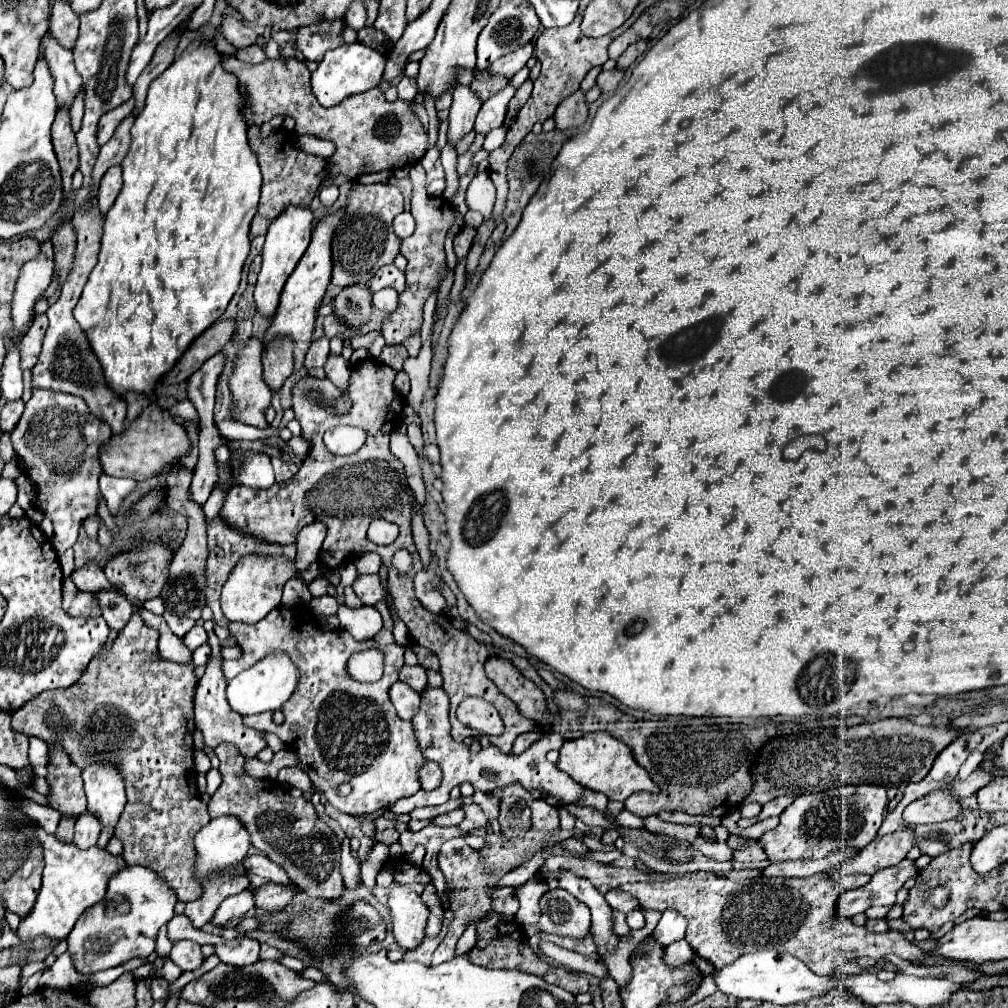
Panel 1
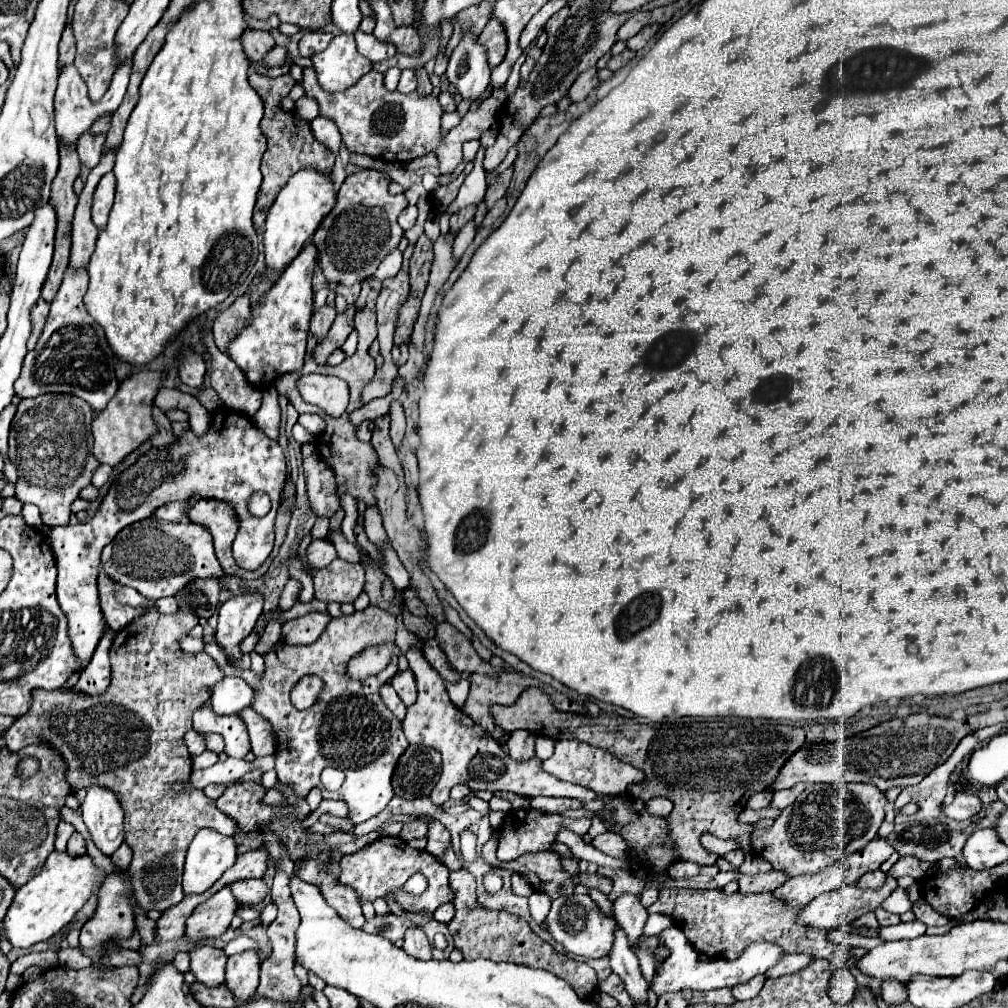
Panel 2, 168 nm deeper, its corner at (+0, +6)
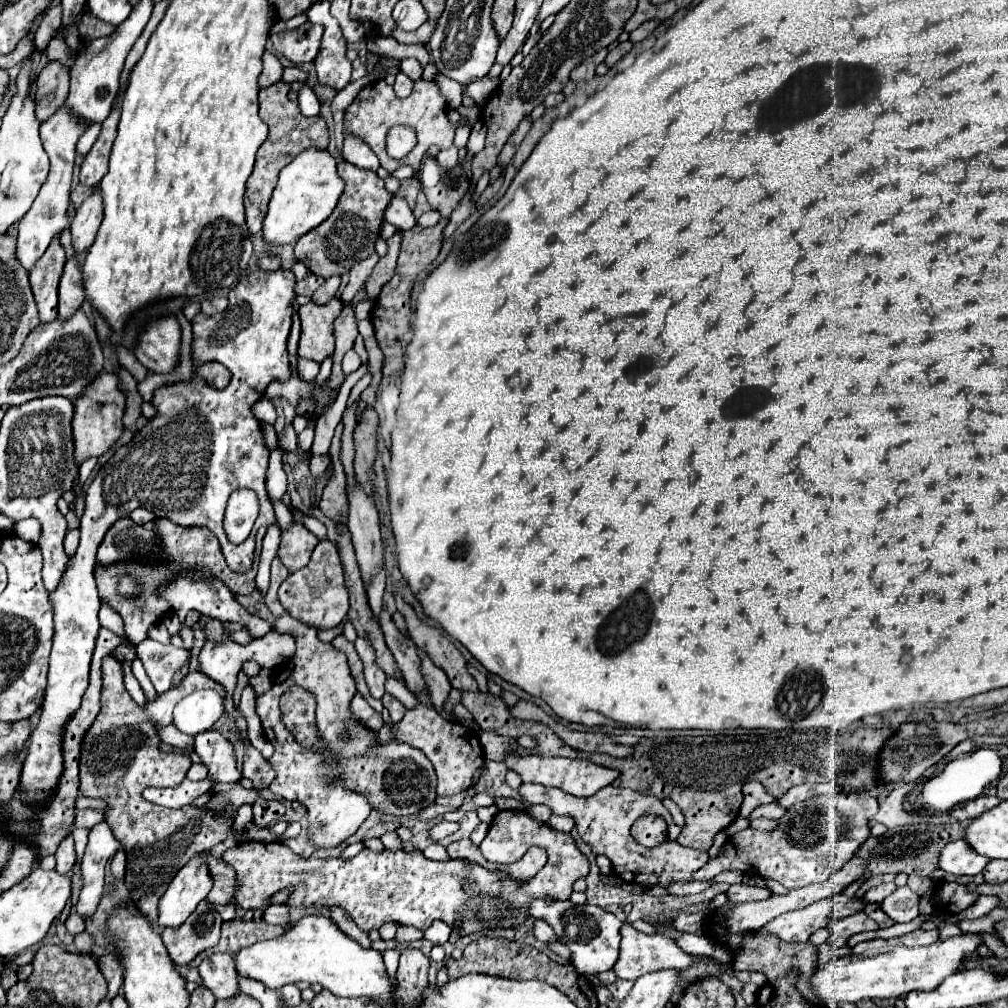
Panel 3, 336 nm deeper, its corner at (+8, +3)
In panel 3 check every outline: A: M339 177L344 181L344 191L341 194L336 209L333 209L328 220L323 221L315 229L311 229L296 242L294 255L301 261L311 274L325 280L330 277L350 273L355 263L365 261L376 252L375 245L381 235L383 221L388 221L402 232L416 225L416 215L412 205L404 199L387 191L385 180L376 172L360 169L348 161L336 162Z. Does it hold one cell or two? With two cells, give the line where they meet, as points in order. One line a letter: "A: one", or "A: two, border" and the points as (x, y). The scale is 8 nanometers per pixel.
A: two, border (396, 196), (386, 206), (384, 211), (385, 220)

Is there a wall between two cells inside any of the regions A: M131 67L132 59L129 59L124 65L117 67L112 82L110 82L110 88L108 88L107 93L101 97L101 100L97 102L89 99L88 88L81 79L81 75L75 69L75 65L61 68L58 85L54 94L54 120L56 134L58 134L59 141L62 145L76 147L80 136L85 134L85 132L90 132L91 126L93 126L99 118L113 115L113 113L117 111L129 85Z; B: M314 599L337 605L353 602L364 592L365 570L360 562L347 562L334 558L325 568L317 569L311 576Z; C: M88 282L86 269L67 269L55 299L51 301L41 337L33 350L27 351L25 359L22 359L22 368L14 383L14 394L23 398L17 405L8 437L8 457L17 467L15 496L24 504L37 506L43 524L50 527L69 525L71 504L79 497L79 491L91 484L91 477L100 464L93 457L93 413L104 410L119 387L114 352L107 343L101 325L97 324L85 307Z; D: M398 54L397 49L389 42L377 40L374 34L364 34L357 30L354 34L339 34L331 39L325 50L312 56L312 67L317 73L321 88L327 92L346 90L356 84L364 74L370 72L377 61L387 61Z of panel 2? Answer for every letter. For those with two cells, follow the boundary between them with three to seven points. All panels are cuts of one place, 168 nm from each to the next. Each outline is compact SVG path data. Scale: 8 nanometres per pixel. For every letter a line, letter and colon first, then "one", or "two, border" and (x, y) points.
A: one
B: one
C: two, border (23, 399), (49, 392), (70, 393), (80, 397), (93, 411)
D: two, border (354, 34), (356, 49), (372, 64)

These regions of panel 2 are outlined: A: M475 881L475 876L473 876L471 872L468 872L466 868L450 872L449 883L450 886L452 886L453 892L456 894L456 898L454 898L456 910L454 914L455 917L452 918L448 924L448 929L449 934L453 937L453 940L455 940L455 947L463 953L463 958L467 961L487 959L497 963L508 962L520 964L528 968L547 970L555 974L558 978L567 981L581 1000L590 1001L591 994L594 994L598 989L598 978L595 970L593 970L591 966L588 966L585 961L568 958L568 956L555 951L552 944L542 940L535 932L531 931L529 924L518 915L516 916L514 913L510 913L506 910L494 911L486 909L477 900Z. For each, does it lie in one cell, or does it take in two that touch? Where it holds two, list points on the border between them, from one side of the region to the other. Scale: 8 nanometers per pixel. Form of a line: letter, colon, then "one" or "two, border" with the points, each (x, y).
A: one

